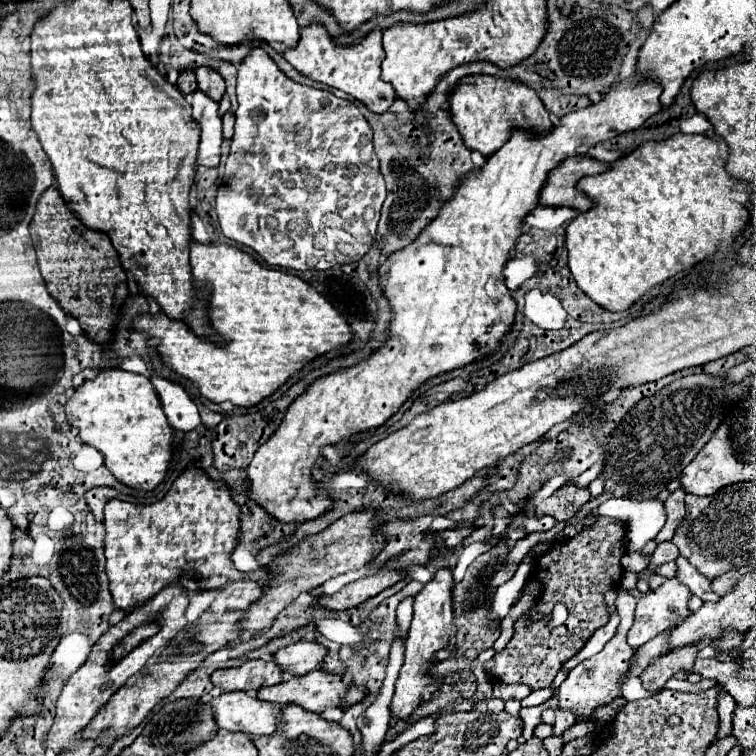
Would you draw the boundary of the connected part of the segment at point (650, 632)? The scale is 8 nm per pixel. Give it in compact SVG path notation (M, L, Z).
M678 579L664 581L638 601L636 619L628 633L628 645L638 649L666 629L680 625L688 615L688 601L692 593Z

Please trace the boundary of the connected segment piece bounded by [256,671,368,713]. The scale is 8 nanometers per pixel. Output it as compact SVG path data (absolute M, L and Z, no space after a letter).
M312 671L312 673L304 675L304 677L292 677L290 681L278 683L276 687L262 687L256 693L256 697L262 699L262 701L272 701L272 703L280 703L280 705L296 703L296 705L300 705L300 707L304 707L308 711L314 711L314 713L322 713L322 711L326 711L330 707L350 707L354 703L364 701L366 695L368 695L368 691L364 691L364 687L344 685L340 675L326 673L326 671Z

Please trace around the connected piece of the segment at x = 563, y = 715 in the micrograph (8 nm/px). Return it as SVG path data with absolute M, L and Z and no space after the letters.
M556 711L556 723L554 723L554 735L562 735L566 729L570 729L576 721L576 717L568 711Z

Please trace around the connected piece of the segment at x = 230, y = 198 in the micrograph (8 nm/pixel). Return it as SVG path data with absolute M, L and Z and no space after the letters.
M260 47L252 49L252 53L242 61L238 69L238 85L236 85L236 95L238 95L238 111L236 111L236 133L232 137L232 151L226 161L226 173L224 181L218 189L216 197L216 211L218 211L218 221L222 233L242 245L252 247L268 265L272 267L286 267L286 269L296 269L296 271L326 271L336 265L346 265L352 261L358 261L368 253L368 249L376 241L376 225L380 219L380 209L386 199L386 185L384 177L378 167L378 159L374 153L372 145L372 129L364 115L358 111L358 107L348 101L348 99L338 99L330 91L322 89L312 89L300 83L294 83L292 79L284 77L284 73L276 67L276 63L262 51Z

